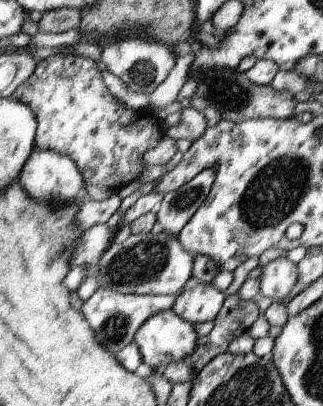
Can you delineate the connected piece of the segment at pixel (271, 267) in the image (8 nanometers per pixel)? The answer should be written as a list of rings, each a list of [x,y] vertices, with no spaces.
[[[278,256],[261,268],[261,293],[272,300],[284,298],[297,283],[298,267],[287,256]]]

